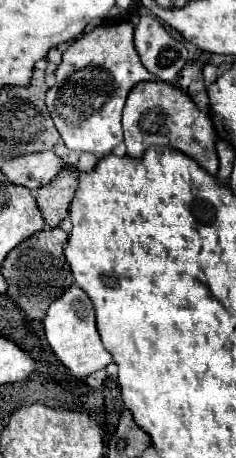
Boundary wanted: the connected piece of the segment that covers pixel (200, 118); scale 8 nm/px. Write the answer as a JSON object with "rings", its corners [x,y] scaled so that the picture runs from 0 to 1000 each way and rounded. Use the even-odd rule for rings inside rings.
{"rings":[[[640,175],[581,183],[547,201],[538,227],[521,236],[521,288],[538,341],[555,345],[606,341],[606,328],[623,328],[631,319],[725,319],[809,341],[886,380],[911,384],[928,371],[928,345],[911,328],[919,293],[886,249],[843,240],[843,231],[809,218],[809,210],[733,179]]]}

